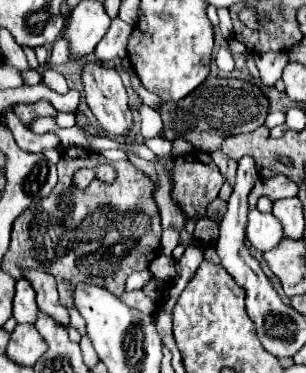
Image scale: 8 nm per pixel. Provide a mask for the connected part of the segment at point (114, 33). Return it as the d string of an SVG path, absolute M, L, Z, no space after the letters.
M120 18L112 20L110 30L106 32L106 36L98 42L94 56L100 62L108 62L108 60L116 60L116 58L124 58L126 56L126 44L128 44L128 36L132 32L132 26L122 22Z

